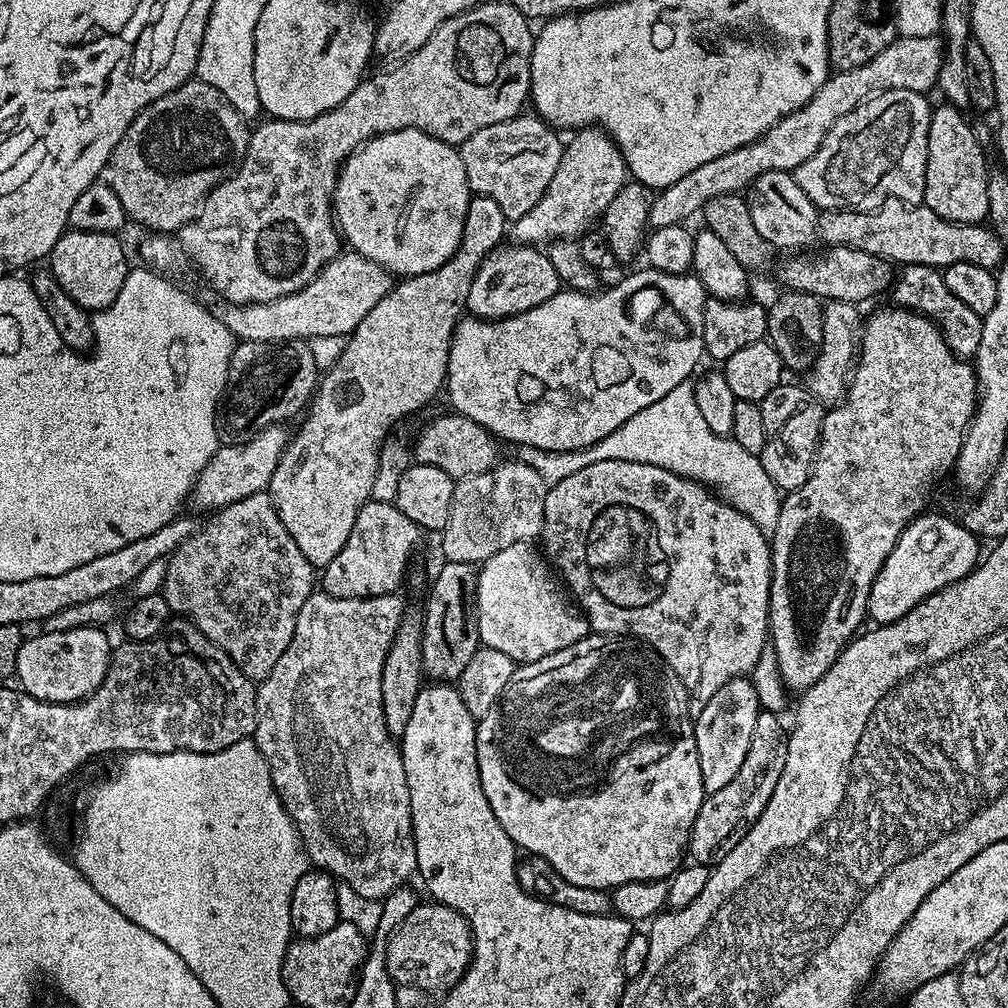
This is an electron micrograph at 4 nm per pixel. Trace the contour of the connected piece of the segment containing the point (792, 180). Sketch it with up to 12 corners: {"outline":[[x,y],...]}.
{"outline":[[767,172],[747,197],[773,249],[817,243],[818,209],[790,172]]}

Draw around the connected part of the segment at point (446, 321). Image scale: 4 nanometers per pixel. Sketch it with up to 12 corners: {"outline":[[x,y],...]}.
{"outline":[[506,221],[358,322],[266,489],[313,569],[346,546],[396,420],[448,379]]}

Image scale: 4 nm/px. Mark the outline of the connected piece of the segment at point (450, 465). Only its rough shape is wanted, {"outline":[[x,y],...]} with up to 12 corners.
{"outline":[[447,414],[420,432],[415,463],[457,481],[498,463],[498,441]]}

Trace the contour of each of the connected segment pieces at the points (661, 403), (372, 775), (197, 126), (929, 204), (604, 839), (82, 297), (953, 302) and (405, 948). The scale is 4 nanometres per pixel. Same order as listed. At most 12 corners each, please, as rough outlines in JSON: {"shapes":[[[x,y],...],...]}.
{"shapes":[[[688,382],[638,410],[579,466],[662,466],[759,528],[781,489],[759,456],[710,430]],[[313,591],[254,739],[309,861],[416,872],[382,670],[399,595]],[[193,78],[136,115],[102,180],[176,234],[239,168],[249,121]],[[965,113],[930,118],[923,207],[988,219],[990,166]],[[635,638],[521,663],[494,818],[574,886],[668,880],[706,795]],[[65,230],[46,257],[89,313],[118,298],[130,263],[119,235]],[[901,267],[893,305],[940,327],[953,356],[975,357],[983,319],[941,269]],[[417,903],[388,939],[397,985],[444,994],[472,961],[472,928]]]}

